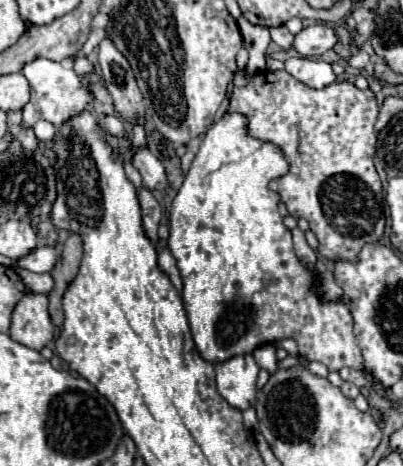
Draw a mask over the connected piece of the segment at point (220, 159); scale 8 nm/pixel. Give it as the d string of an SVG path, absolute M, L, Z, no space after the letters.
M227 113L223 115L223 119L219 119L217 123L211 125L211 129L203 135L201 147L191 163L191 169L185 175L185 181L177 193L177 197L173 199L171 205L171 213L169 213L169 239L167 239L167 247L171 251L171 255L177 261L181 279L183 279L183 305L187 311L187 319L189 319L189 327L193 333L193 341L195 347L199 351L199 355L209 361L209 363L223 363L225 359L231 359L233 355L245 355L245 353L253 353L259 345L263 343L279 343L287 337L295 339L299 345L299 353L305 355L309 361L319 361L325 363L329 371L339 371L343 367L353 367L353 369L365 369L363 367L363 357L357 345L357 337L353 333L353 317L349 313L349 309L345 307L345 303L335 301L335 303L323 303L319 299L319 295L315 293L315 275L311 271L307 271L307 267L299 261L299 257L293 251L293 243L291 243L291 233L289 229L283 225L283 217L277 211L277 203L279 203L279 195L275 191L269 189L269 183L273 179L279 179L281 175L285 175L289 169L289 163L285 161L283 153L273 145L273 143L265 143L259 139L253 139L247 135L247 119L239 113Z

